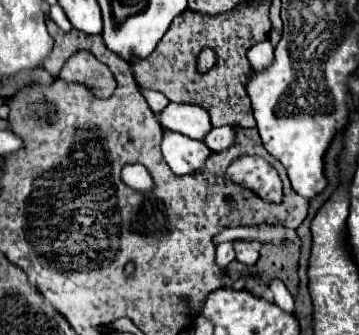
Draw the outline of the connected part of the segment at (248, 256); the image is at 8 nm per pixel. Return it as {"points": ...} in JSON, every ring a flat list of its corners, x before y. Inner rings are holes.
{"points":[[235,242,235,252,237,260,245,266,253,266,259,260,259,248,253,248,249,242]]}

